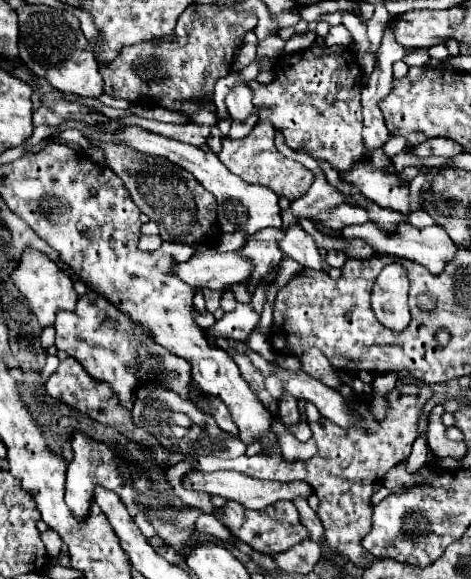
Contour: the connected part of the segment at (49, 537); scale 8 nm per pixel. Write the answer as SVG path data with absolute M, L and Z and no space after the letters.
M44 530L44 534L40 533L40 538L48 548L48 556L52 560L56 560L58 554L60 554L60 546L62 546L62 540L58 538L58 534L54 534L54 530Z

